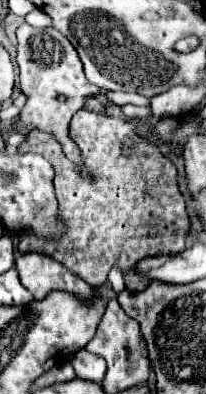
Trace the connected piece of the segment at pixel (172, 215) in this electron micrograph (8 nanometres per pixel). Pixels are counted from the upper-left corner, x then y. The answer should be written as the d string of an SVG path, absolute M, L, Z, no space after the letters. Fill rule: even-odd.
M79 110L69 122L69 138L79 146L83 164L69 162L61 150L61 144L43 130L37 130L37 134L30 132L25 144L17 148L19 152L39 152L53 164L53 186L61 206L61 216L67 222L67 234L59 242L37 242L37 236L23 232L19 236L19 250L23 254L47 254L53 260L65 264L67 270L91 286L105 284L109 268L117 264L123 270L127 288L147 288L149 280L135 274L133 266L145 256L179 254L187 248L189 212L185 196L177 186L177 168L167 156L161 154L157 146L141 138L129 120ZM129 136L135 140L133 166L127 164L123 156L119 156L123 140ZM81 170L89 170L93 178L82 177ZM67 206L77 206L81 212L77 212L73 218L67 218Z

